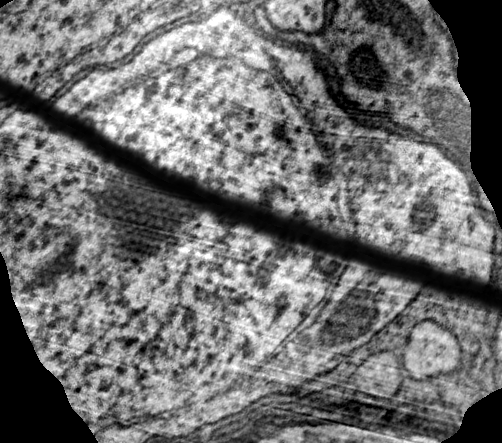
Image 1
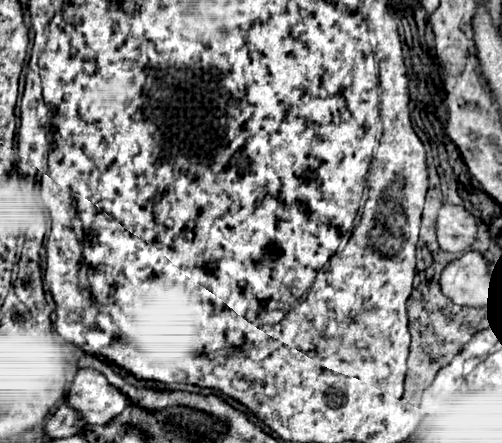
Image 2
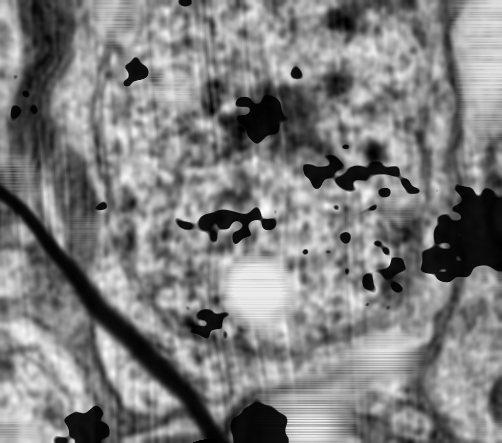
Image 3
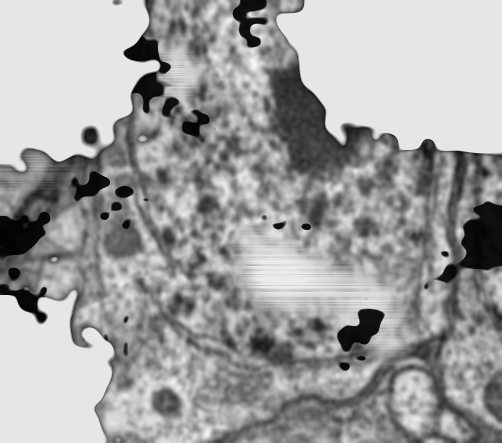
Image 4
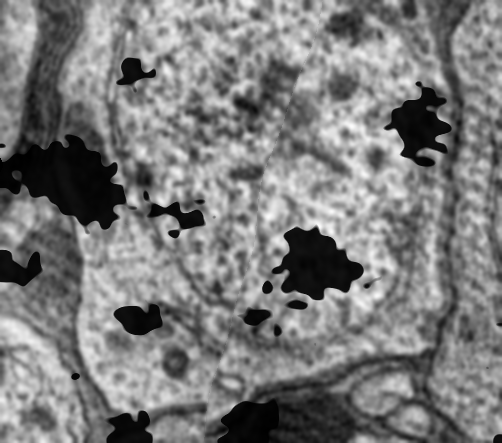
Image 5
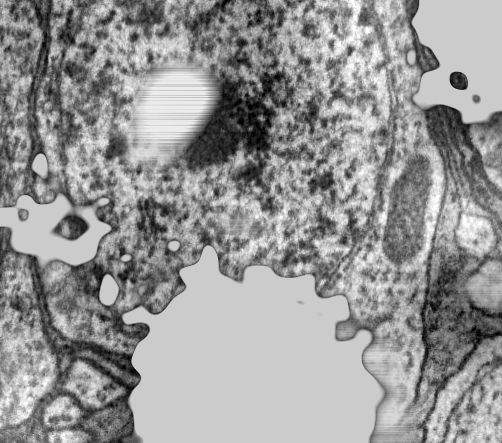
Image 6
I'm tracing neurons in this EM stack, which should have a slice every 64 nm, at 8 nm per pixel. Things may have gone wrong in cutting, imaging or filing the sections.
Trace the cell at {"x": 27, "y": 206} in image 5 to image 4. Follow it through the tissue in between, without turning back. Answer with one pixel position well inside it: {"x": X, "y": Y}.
{"x": 66, "y": 230}

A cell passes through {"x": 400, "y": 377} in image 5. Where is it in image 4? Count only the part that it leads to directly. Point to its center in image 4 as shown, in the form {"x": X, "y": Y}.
{"x": 413, "y": 402}

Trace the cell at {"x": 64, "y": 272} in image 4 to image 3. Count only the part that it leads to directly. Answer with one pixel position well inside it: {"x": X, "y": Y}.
{"x": 4, "y": 276}

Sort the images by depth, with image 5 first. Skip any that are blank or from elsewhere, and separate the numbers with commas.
5, 3, 6, 2, 1, 4

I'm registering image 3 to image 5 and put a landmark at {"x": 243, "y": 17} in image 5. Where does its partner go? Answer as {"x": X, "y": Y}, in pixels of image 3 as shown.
{"x": 230, "y": 38}

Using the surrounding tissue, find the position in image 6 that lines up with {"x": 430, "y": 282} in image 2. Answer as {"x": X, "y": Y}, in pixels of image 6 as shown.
{"x": 443, "y": 291}

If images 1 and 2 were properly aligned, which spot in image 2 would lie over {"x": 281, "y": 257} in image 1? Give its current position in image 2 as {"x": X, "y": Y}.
{"x": 304, "y": 196}

